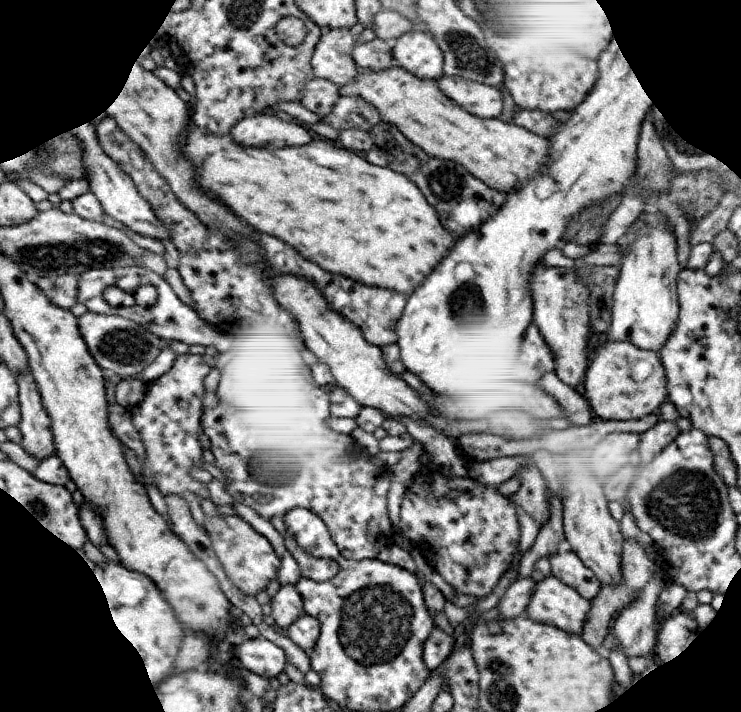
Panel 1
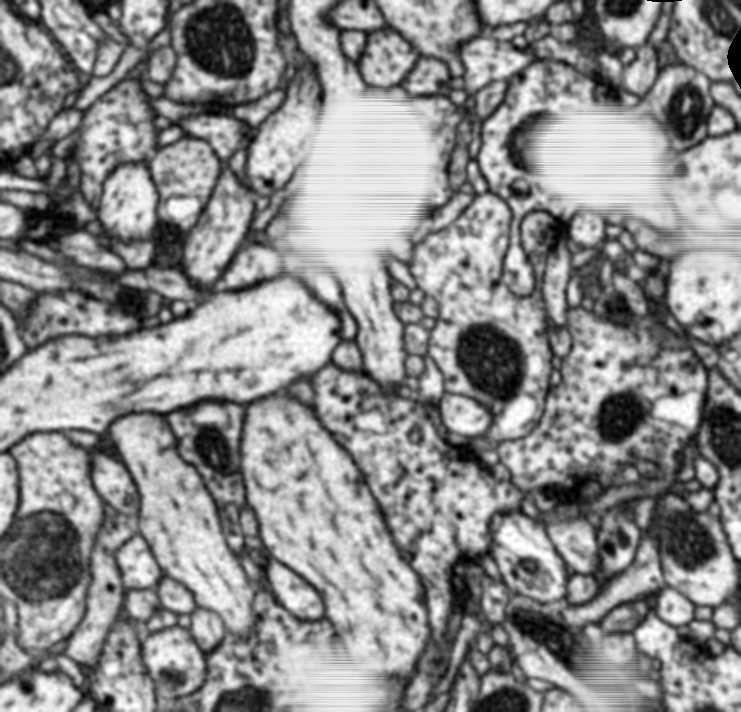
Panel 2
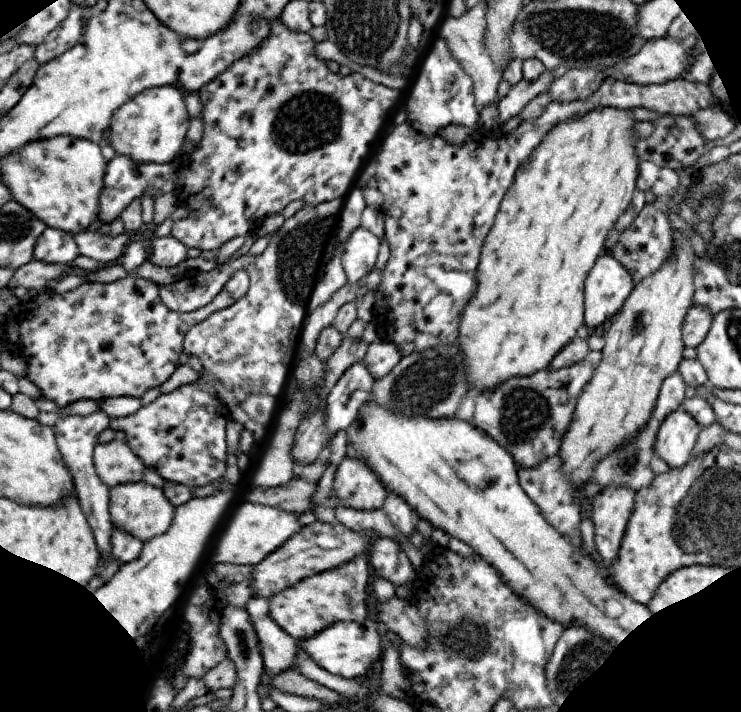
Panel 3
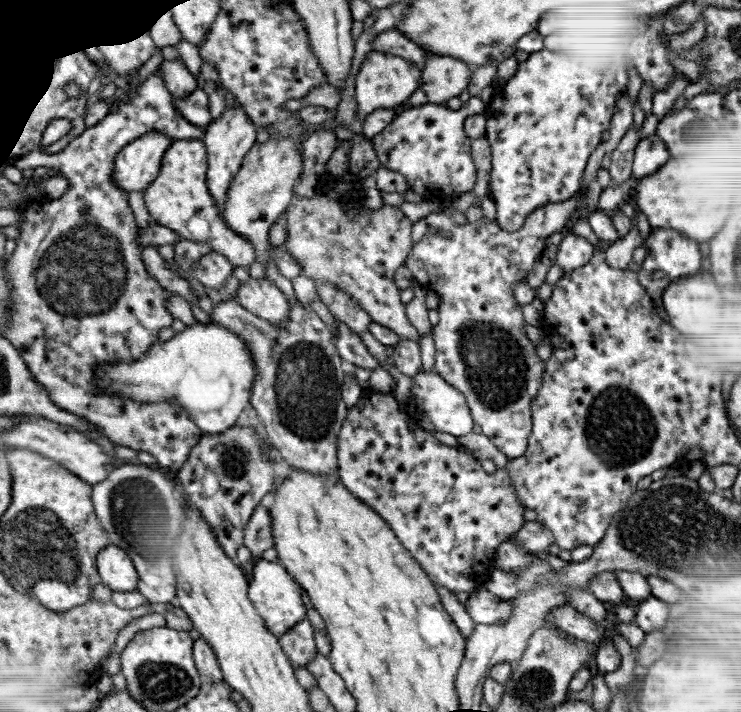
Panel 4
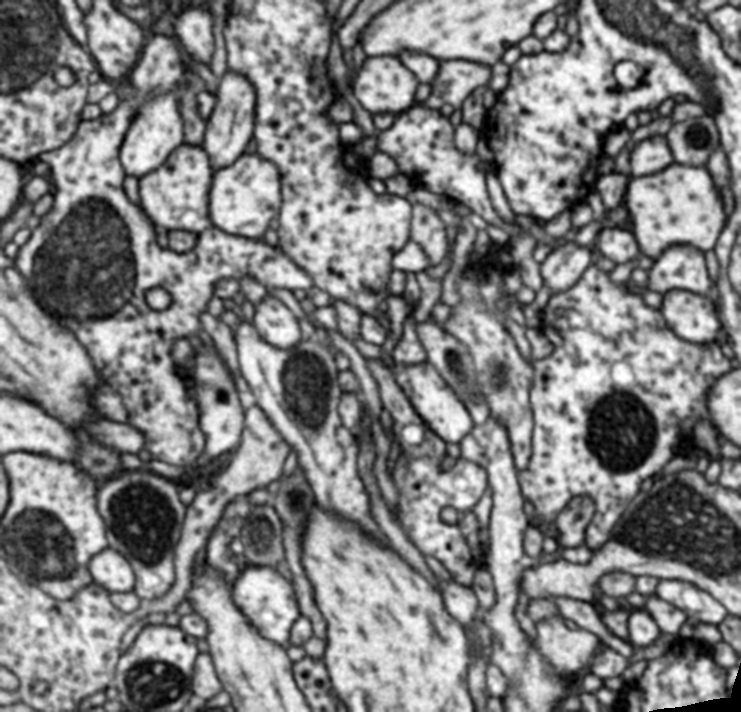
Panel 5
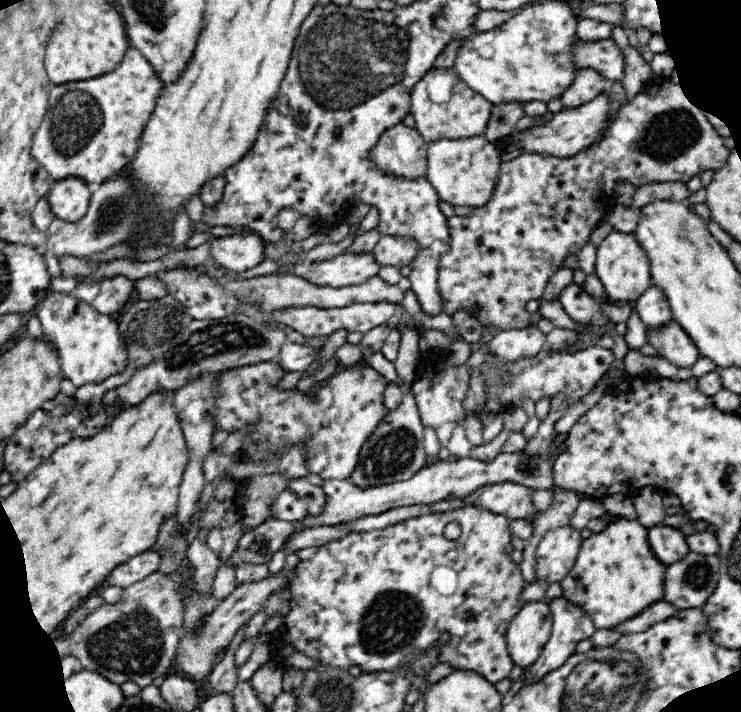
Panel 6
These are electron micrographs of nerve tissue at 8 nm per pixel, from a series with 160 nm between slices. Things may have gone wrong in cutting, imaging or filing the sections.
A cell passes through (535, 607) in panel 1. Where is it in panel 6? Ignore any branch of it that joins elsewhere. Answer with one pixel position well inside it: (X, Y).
(622, 268)

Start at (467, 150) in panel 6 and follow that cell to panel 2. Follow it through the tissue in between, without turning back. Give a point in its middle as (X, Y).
(286, 141)

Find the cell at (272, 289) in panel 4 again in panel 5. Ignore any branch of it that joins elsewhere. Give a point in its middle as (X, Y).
(279, 323)

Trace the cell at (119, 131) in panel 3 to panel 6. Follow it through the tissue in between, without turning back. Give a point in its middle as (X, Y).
(528, 632)

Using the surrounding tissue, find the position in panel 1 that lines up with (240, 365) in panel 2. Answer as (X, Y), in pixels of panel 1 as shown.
(467, 267)

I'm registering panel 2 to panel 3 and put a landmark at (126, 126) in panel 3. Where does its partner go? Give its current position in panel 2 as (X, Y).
(712, 275)

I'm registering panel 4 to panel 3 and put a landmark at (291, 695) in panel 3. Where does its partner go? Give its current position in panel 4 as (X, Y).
(119, 109)

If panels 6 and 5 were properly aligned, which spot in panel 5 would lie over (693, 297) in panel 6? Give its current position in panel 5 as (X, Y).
(441, 36)

